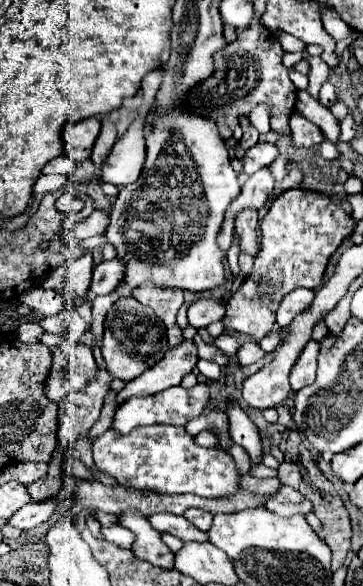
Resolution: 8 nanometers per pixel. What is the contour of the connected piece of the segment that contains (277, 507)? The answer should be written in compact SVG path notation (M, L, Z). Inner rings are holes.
M282 485L276 493L264 497L264 507L272 513L278 513L282 517L292 517L292 515L306 515L312 511L312 503L296 489Z

